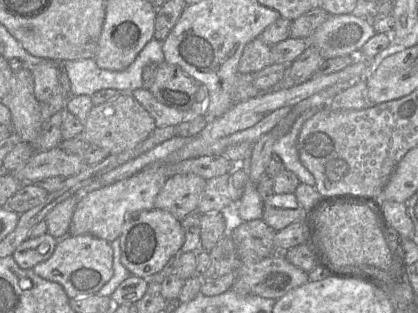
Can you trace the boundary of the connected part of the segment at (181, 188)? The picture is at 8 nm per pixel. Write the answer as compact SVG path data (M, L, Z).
M177 174L166 179L154 208L170 212L178 220L195 212L203 195L206 180L195 174Z

